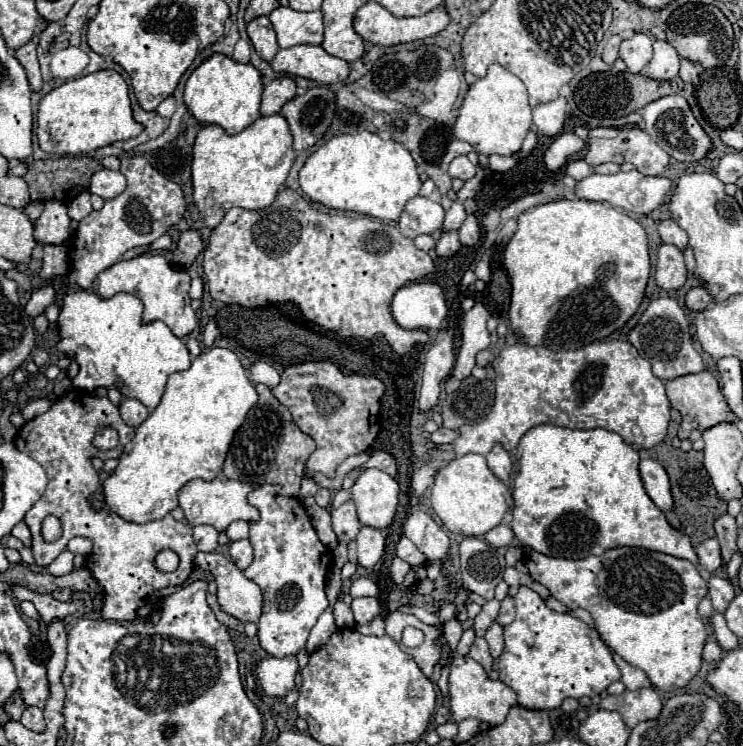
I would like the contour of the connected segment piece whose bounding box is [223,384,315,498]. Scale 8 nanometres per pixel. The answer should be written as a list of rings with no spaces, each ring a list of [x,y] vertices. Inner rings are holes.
[[[257,384],[255,390],[259,394],[259,402],[249,410],[243,426],[237,430],[227,460],[223,464],[223,474],[227,478],[237,478],[243,482],[275,484],[281,486],[281,494],[299,498],[301,476],[307,458],[315,450],[315,442],[297,428],[297,424],[291,418],[291,412],[281,402],[277,402],[277,398],[265,384]],[[277,410],[279,410],[279,422],[277,422]]]

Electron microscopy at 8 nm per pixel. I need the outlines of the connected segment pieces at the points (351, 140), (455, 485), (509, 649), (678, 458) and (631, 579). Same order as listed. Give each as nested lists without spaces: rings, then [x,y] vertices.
[[[373,132],[341,134],[319,146],[303,164],[299,172],[299,186],[300,184],[299,196],[319,212],[355,218],[379,218],[381,222],[393,224],[397,228],[397,218],[401,218],[399,214],[403,212],[405,202],[417,196],[421,188],[417,166],[411,154],[401,144],[383,140]]]
[[[465,454],[461,458],[455,458],[437,474],[431,490],[431,506],[445,528],[453,534],[483,536],[487,532],[485,542],[495,548],[511,546],[511,542],[515,540],[513,530],[507,524],[501,524],[507,510],[505,484],[493,476],[485,462],[485,456],[481,454]]]
[[[525,586],[515,596],[515,608],[515,620],[503,628],[505,650],[497,664],[499,680],[517,692],[521,706],[529,710],[559,708],[565,698],[593,698],[621,678],[611,650],[579,618],[553,612],[537,592]]]
[[[667,438],[667,440],[659,442],[657,446],[649,448],[649,456],[653,460],[661,462],[661,466],[665,466],[665,472],[669,474],[669,480],[671,480],[671,494],[673,494],[675,506],[673,506],[673,510],[665,512],[667,522],[677,530],[685,528],[685,534],[691,536],[693,546],[697,548],[703,540],[715,536],[713,522],[723,512],[727,512],[727,502],[717,498],[717,490],[713,490],[713,484],[709,482],[709,474],[703,466],[703,452],[695,452],[695,450],[683,452],[681,448],[673,448],[671,440]]]
[[[621,546],[611,548],[601,556],[587,556],[583,560],[553,558],[535,550],[527,550],[525,564],[531,578],[547,586],[551,596],[555,596],[567,608],[587,610],[595,620],[597,632],[601,634],[603,642],[633,668],[641,668],[655,688],[663,692],[679,690],[687,686],[687,682],[699,672],[707,630],[701,616],[697,614],[697,604],[707,594],[707,582],[689,560],[645,548]]]

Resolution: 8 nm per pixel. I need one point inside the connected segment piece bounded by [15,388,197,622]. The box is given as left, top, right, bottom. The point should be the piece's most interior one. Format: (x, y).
(123, 557)

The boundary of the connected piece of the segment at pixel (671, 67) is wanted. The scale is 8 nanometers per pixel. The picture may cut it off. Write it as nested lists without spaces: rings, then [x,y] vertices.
[[[655,40],[653,58],[647,64],[645,76],[655,80],[673,80],[679,74],[679,54],[665,40]]]

